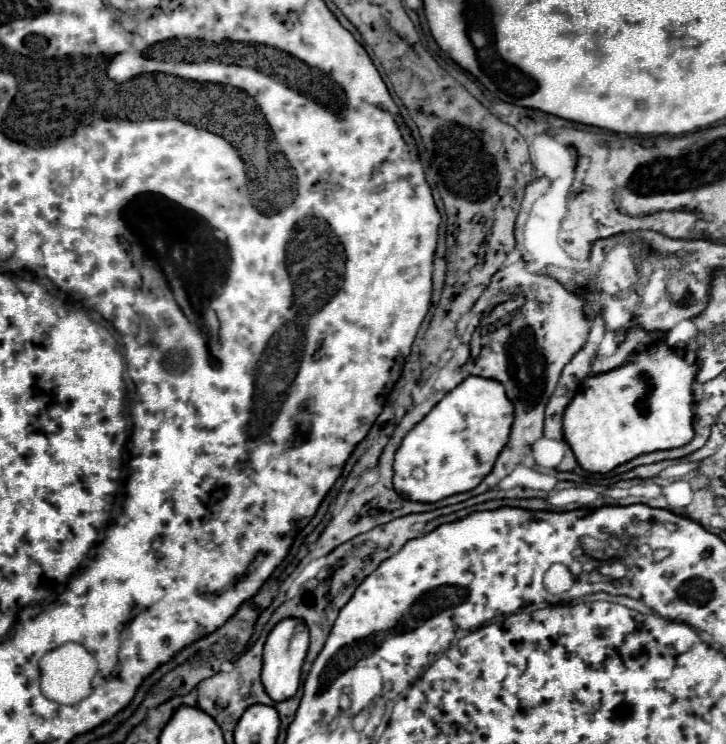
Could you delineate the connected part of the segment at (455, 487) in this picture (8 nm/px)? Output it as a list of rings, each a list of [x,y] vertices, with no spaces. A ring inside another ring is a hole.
[[[480,376],[462,380],[448,398],[442,398],[424,420],[406,434],[396,450],[396,492],[416,502],[438,502],[452,494],[476,488],[506,446],[512,422],[514,406],[508,402],[500,382]]]

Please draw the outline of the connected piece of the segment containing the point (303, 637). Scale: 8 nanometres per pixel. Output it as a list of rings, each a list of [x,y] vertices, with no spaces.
[[[284,618],[268,634],[266,648],[264,648],[266,666],[262,664],[262,684],[266,688],[266,694],[274,702],[288,700],[296,694],[300,686],[300,670],[306,652],[308,652],[308,628],[300,618]]]

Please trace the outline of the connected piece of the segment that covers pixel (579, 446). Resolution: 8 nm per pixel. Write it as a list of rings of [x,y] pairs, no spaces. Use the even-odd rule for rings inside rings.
[[[658,342],[656,346],[638,352],[632,358],[632,362],[626,362],[614,370],[586,378],[580,392],[566,406],[564,418],[562,418],[564,440],[572,448],[578,464],[586,472],[606,474],[612,468],[640,454],[686,446],[694,438],[692,386],[696,382],[698,368],[700,366],[696,366],[696,362],[688,362],[682,354],[678,354],[666,342]]]

